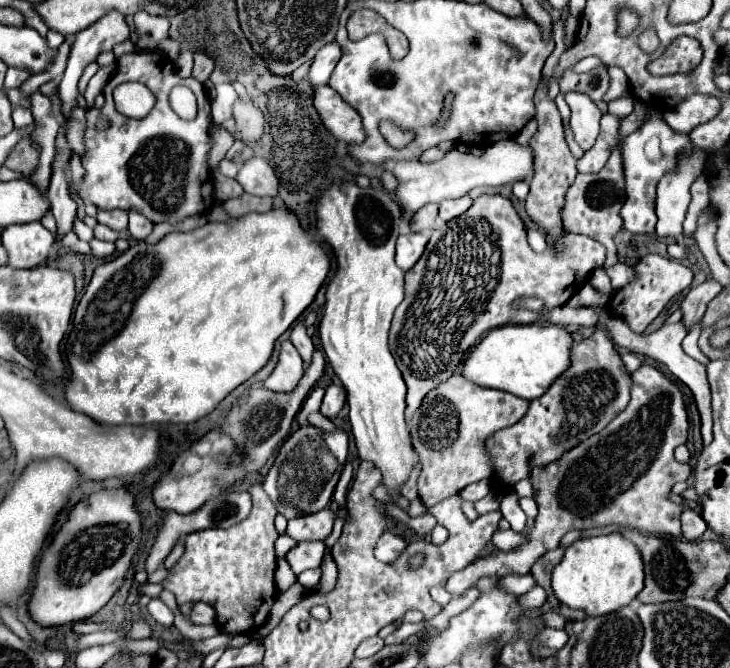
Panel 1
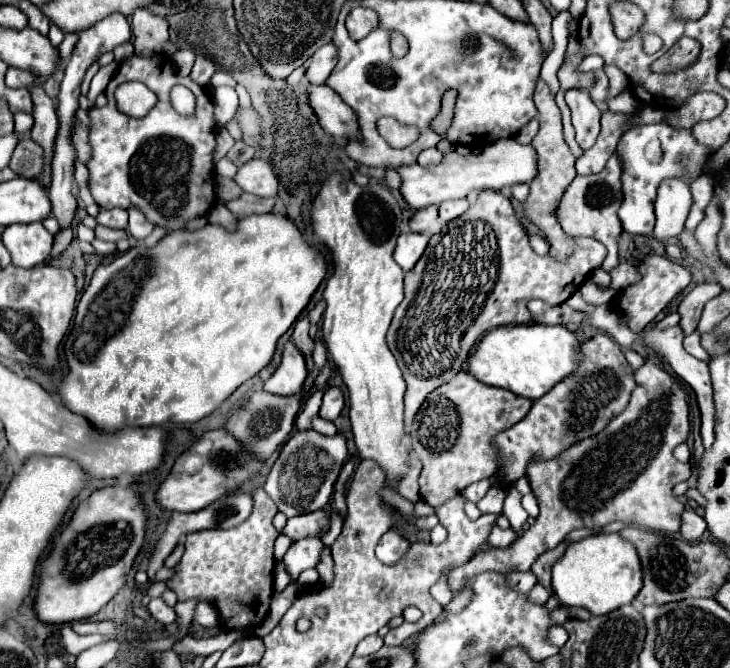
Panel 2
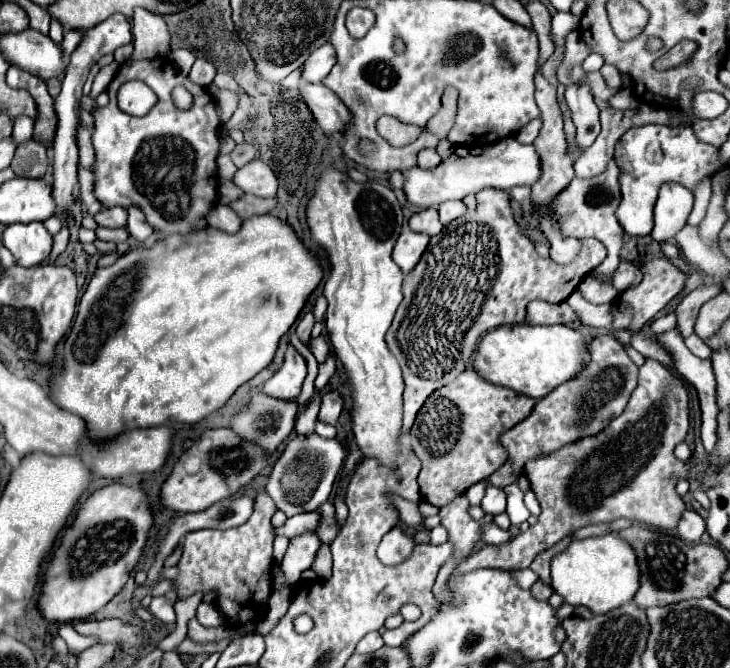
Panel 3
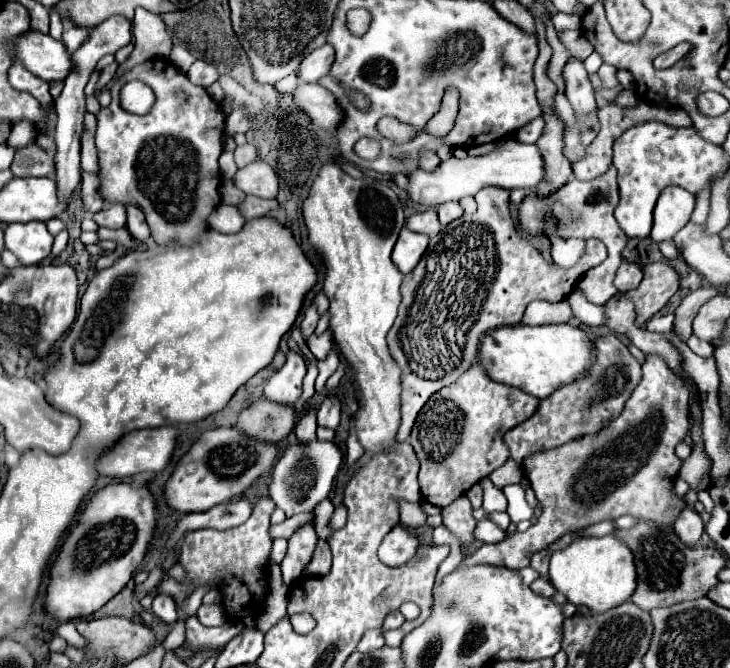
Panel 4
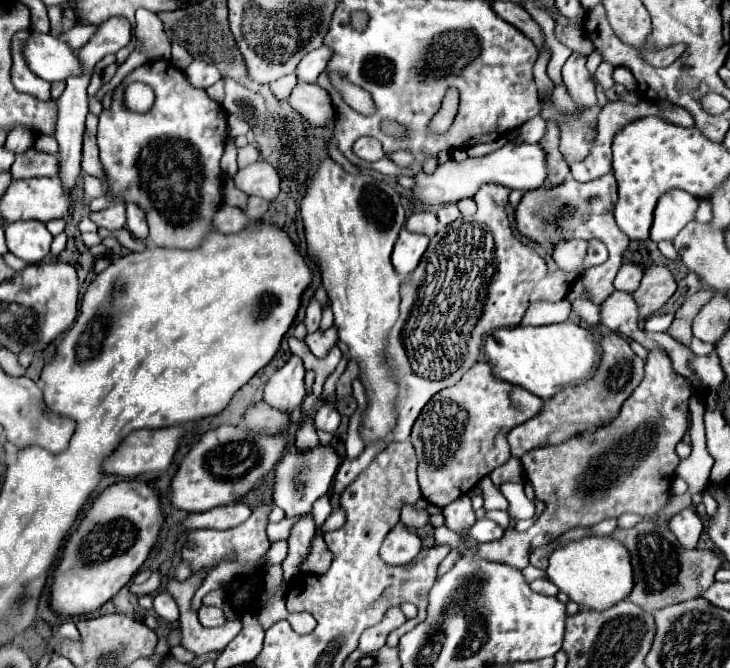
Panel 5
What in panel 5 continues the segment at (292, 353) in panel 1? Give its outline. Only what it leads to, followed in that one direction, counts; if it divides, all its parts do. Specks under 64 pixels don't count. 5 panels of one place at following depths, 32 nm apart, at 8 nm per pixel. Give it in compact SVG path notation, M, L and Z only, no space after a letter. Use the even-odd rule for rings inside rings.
M290 356L288 362L274 372L274 376L264 386L264 400L278 408L292 412L302 404L304 398L304 374L306 368L298 356Z

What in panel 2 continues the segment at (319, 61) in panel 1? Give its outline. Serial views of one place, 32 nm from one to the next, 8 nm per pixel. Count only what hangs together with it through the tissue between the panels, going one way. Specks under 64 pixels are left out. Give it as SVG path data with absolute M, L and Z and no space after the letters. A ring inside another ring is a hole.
M324 44L320 50L316 50L316 54L308 60L308 70L306 70L306 78L310 84L324 84L332 72L332 68L336 66L338 60L338 52L334 44Z

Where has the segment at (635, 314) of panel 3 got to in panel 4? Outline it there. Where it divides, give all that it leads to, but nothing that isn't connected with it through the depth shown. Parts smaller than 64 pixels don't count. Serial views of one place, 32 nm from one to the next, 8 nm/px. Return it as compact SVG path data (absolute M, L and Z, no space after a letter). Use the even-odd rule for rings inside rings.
M652 262L642 272L644 280L640 286L626 292L636 306L636 326L644 326L680 288L680 274L666 262Z

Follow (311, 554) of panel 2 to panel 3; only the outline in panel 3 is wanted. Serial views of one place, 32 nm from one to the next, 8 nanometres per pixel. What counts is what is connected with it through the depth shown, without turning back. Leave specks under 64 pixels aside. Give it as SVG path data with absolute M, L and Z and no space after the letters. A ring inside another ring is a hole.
M306 532L306 534L290 540L290 546L288 546L288 550L284 554L284 560L280 564L288 584L298 584L300 574L304 570L312 568L320 544L322 542L318 540L318 536L314 532Z

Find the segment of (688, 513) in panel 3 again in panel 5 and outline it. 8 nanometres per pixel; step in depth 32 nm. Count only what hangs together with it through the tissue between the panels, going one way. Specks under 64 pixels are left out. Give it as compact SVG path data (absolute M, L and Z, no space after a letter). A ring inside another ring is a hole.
M692 506L684 508L676 516L672 516L668 524L670 524L670 530L674 532L674 536L680 540L680 544L684 548L690 548L690 550L696 548L704 526L702 526L702 520L700 520L698 512Z

